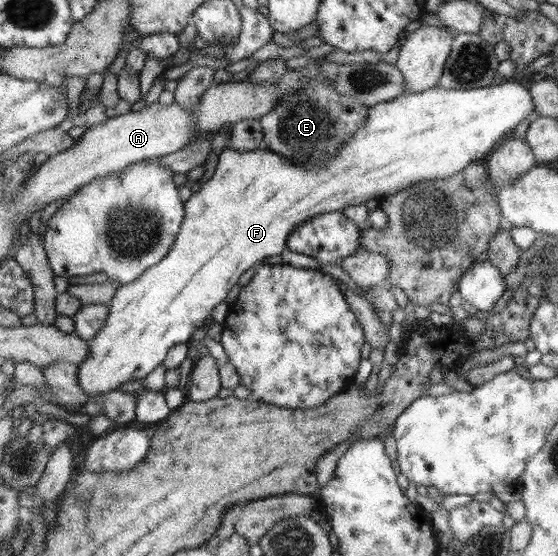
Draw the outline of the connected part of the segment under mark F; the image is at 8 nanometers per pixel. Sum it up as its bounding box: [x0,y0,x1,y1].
[77,79,538,400]

